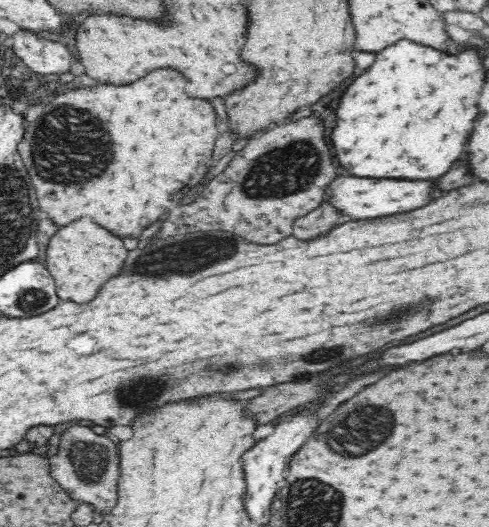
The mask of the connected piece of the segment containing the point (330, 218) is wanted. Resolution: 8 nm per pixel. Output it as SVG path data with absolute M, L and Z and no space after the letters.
M326 194L315 210L297 218L297 222L293 224L293 236L297 236L299 240L309 240L327 234L329 230L341 224L341 218L345 218L342 212L337 214L337 210L338 208L330 204Z

